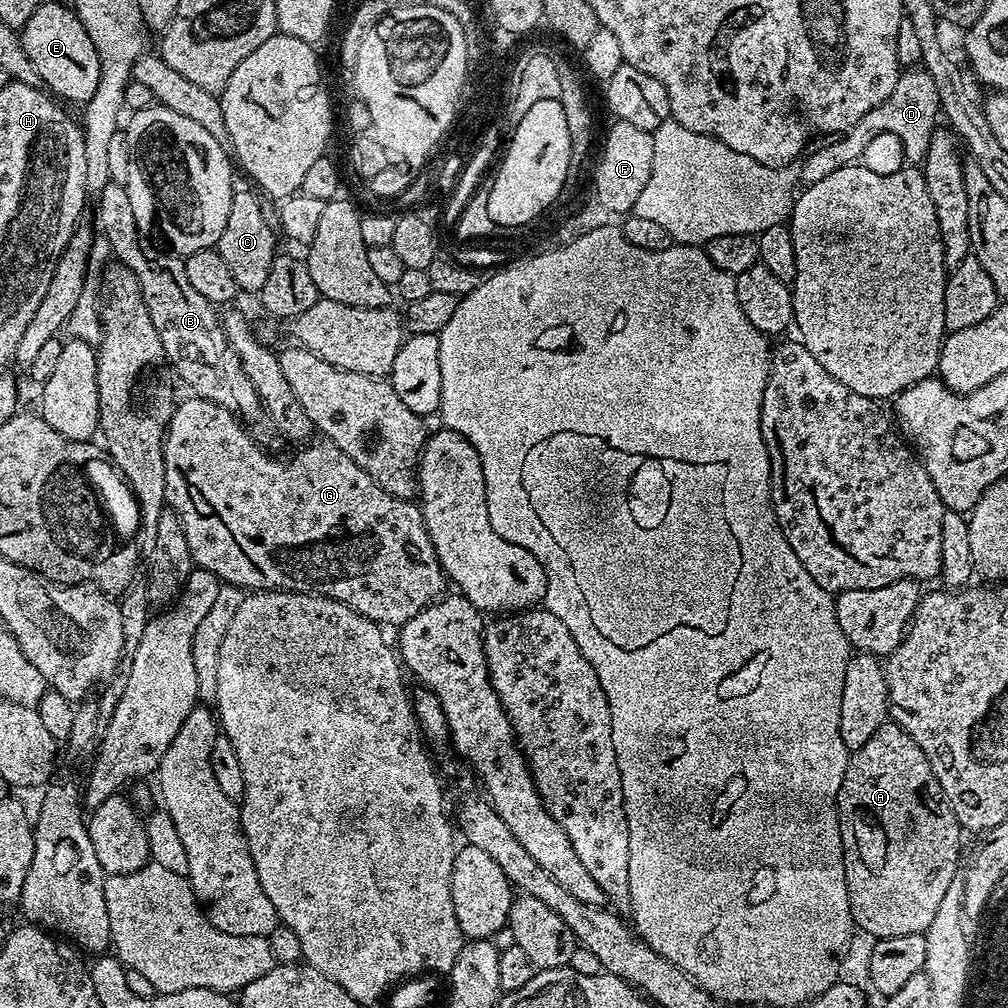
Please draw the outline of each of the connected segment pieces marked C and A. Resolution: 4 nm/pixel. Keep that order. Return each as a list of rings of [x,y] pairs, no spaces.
[[[233,191],[230,215],[226,217],[226,230],[222,230],[222,238],[218,238],[215,249],[220,253],[222,262],[230,266],[230,274],[234,274],[237,289],[241,293],[258,294],[270,275],[270,266],[278,254],[278,248],[277,233],[274,228],[272,233],[272,228],[264,217],[264,208],[260,205],[261,197],[255,191],[252,192]]]
[[[885,722],[870,734],[870,739],[866,741],[866,746],[859,748],[857,752],[851,753],[846,766],[846,774],[842,778],[842,786],[838,790],[836,799],[836,814],[840,817],[840,837],[844,847],[844,873],[846,874],[846,890],[850,898],[852,907],[852,922],[857,929],[860,928],[866,935],[872,936],[876,940],[885,940],[886,938],[902,938],[902,934],[918,934],[928,931],[930,922],[934,922],[934,914],[938,911],[938,906],[942,902],[942,897],[946,895],[946,890],[950,890],[950,882],[958,879],[958,869],[960,864],[960,836],[962,829],[956,820],[954,810],[949,806],[948,799],[944,796],[942,786],[926,758],[922,754],[922,746],[906,734],[898,725],[891,722]]]

